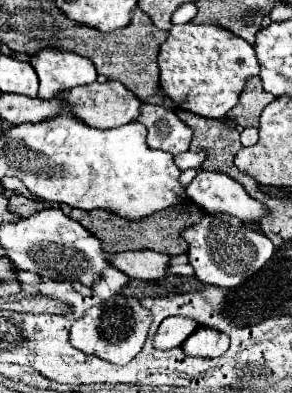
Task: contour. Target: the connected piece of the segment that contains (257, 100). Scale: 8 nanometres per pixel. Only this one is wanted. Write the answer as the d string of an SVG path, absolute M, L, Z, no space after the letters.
M253 76L245 84L245 90L241 92L237 106L227 114L227 118L235 118L243 128L247 128L247 126L259 128L259 116L261 116L263 108L273 100L275 98L263 90L261 78Z

